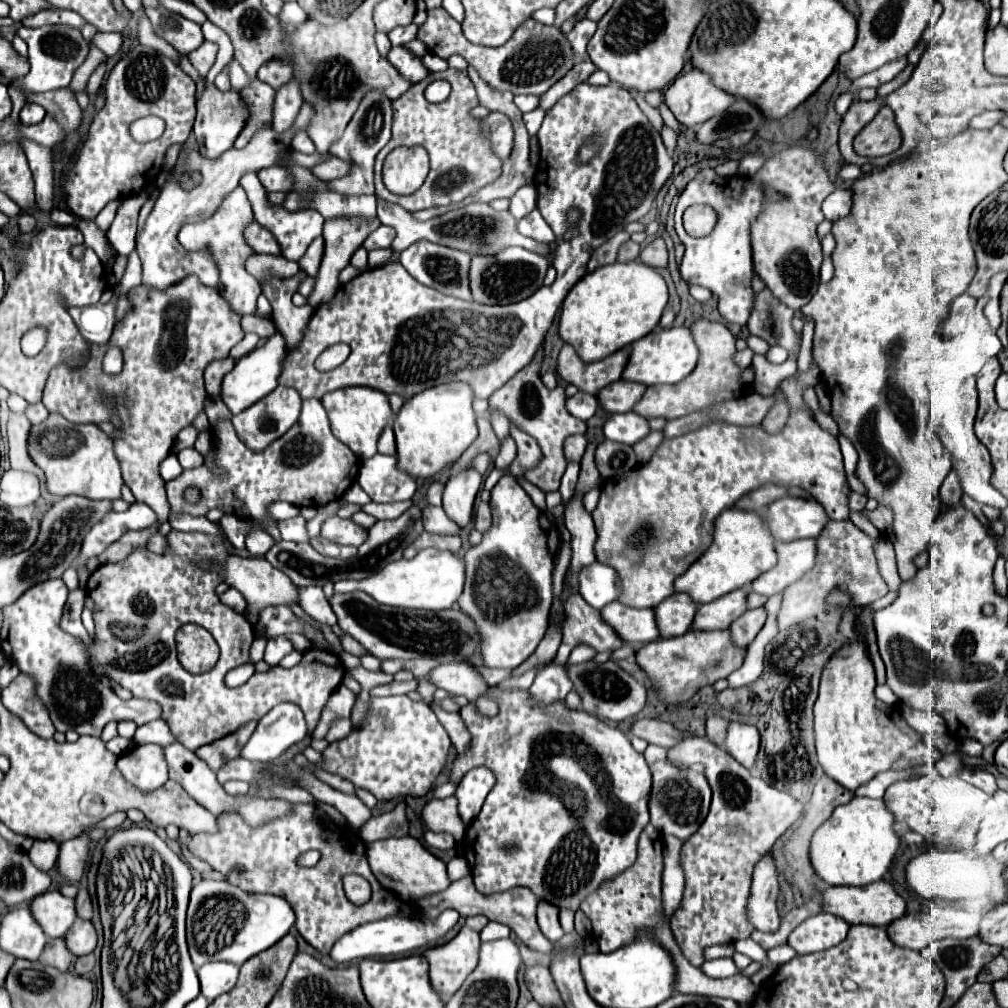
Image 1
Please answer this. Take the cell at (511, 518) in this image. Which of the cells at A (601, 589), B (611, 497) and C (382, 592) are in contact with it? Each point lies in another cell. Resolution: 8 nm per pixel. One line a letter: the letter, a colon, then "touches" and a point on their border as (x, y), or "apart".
A: apart
B: apart
C: touches (465, 578)

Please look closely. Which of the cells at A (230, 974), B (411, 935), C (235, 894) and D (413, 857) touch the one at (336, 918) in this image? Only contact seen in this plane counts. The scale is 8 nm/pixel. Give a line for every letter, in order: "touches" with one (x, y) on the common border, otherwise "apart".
A: apart
B: touches (370, 921)
C: touches (266, 893)
D: touches (378, 880)

